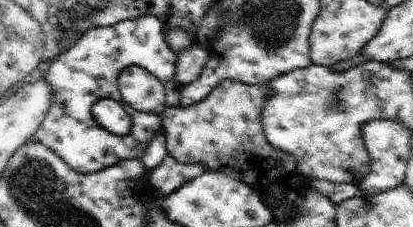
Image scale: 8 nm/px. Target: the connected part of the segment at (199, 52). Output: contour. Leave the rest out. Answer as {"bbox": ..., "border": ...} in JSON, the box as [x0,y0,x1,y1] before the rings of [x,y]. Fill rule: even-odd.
{"bbox":[174,42,210,85],"border":[[[201,42],[182,50],[175,61],[176,72],[174,72],[174,76],[176,76],[176,82],[180,82],[182,85],[196,82],[198,76],[202,74],[202,70],[206,68],[208,58],[210,58],[210,52]]]}

